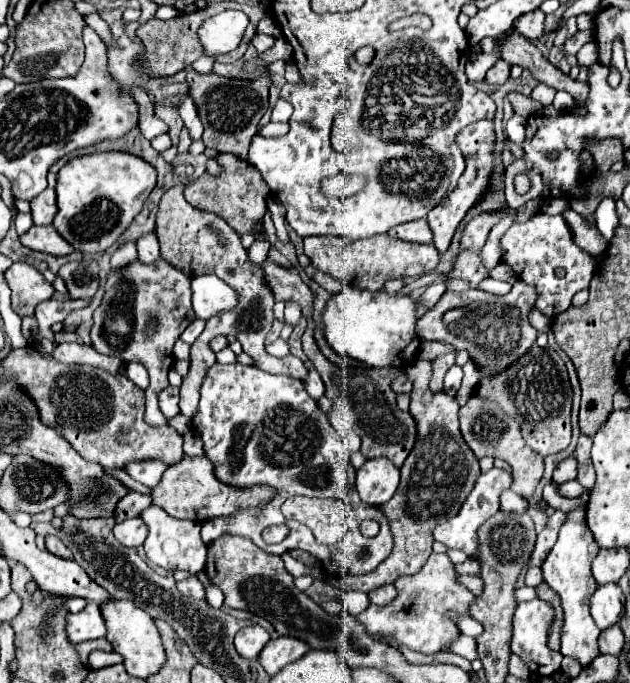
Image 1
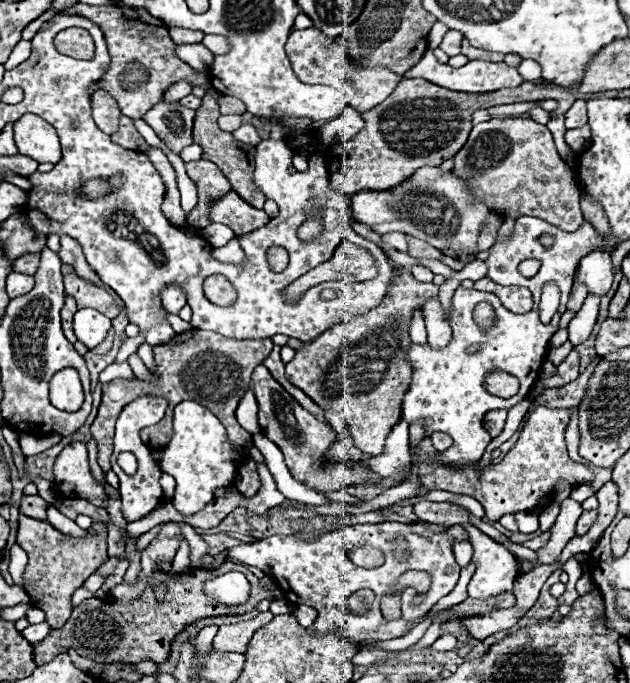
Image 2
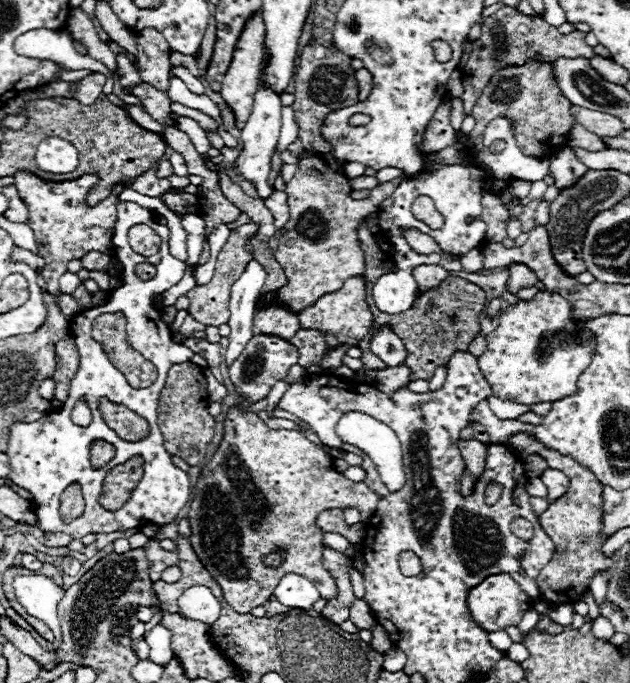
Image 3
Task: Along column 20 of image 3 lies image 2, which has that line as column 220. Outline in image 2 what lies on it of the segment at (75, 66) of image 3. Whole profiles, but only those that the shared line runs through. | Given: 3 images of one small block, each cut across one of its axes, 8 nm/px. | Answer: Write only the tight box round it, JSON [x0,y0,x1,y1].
[202,34,230,56]

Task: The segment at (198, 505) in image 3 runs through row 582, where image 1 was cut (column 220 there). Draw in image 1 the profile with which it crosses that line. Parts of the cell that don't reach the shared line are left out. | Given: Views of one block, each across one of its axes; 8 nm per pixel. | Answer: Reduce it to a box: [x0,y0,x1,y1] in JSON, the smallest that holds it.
[156,184,308,418]

